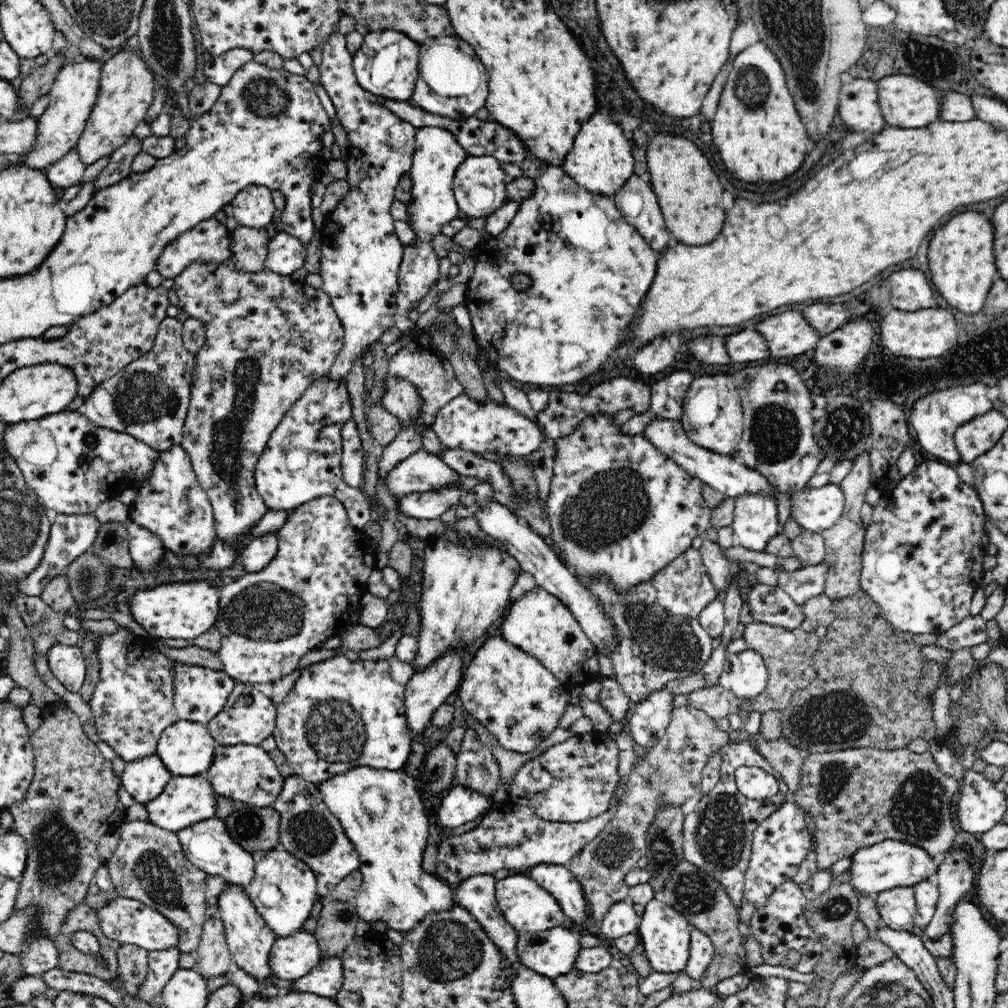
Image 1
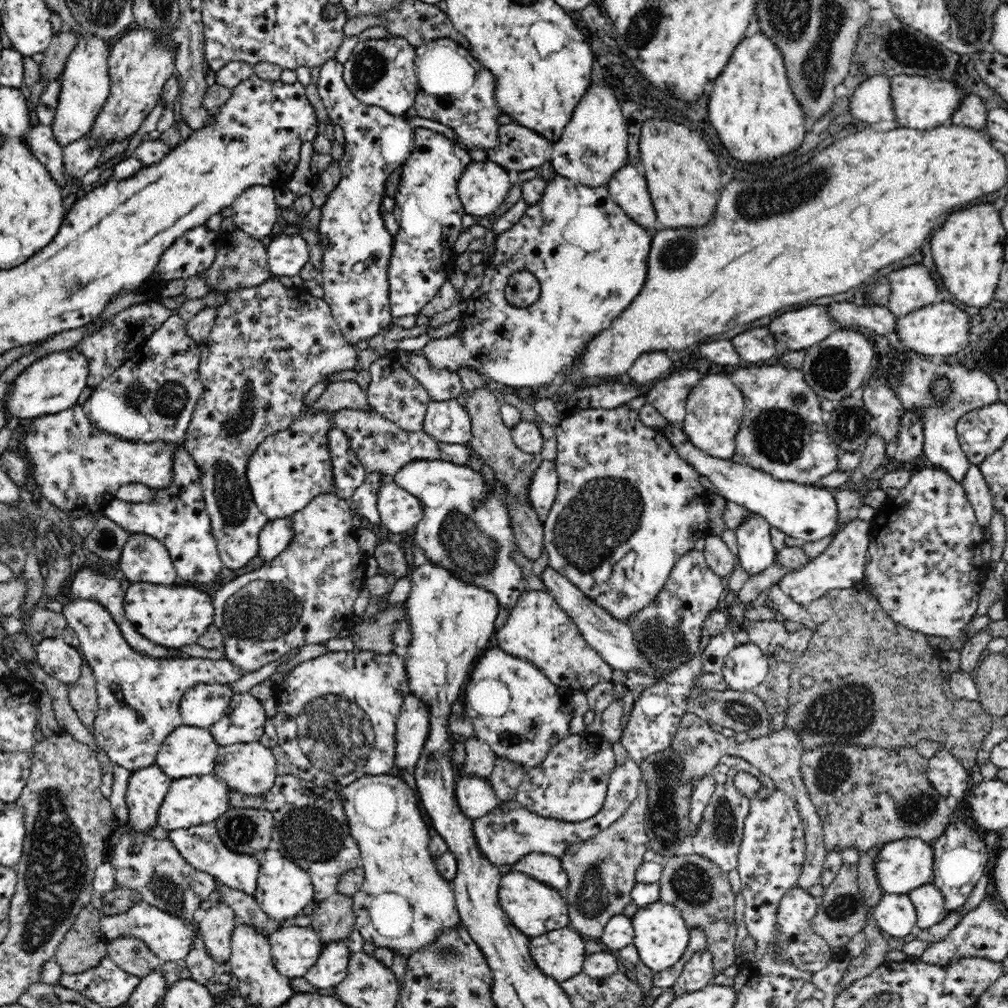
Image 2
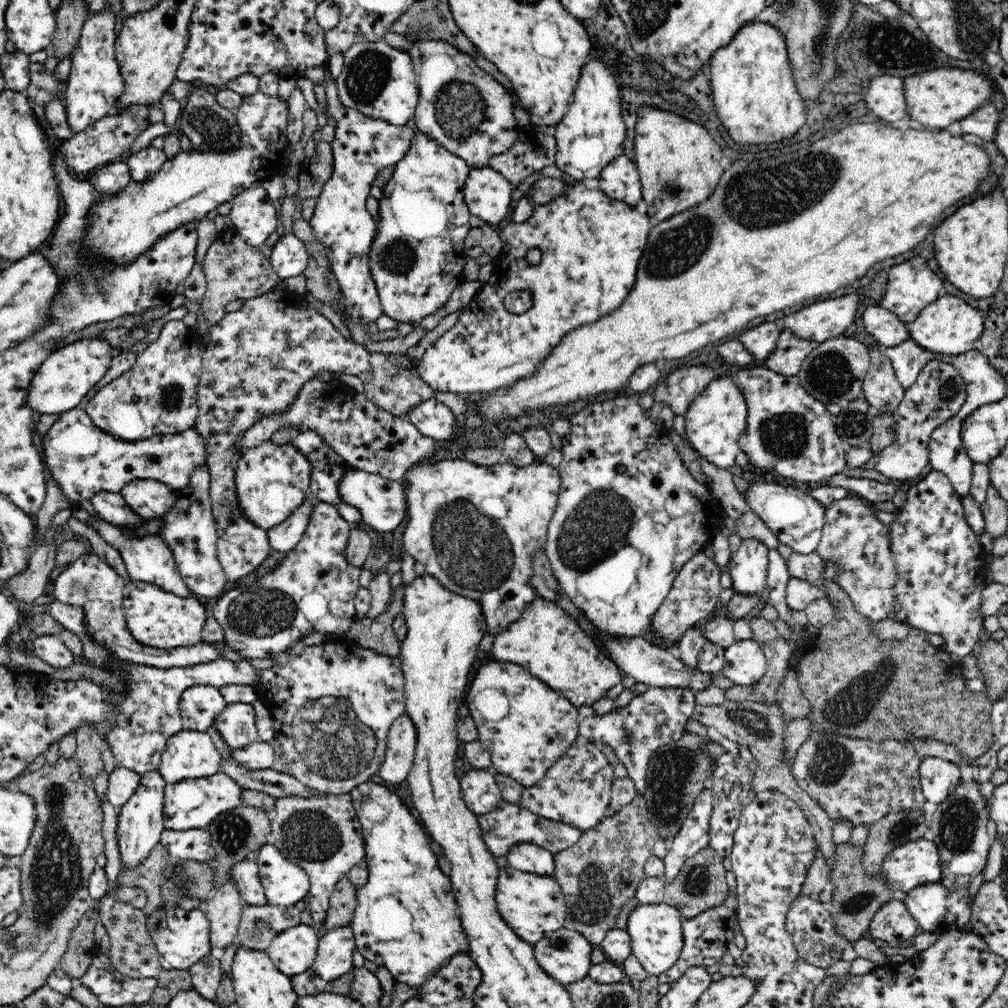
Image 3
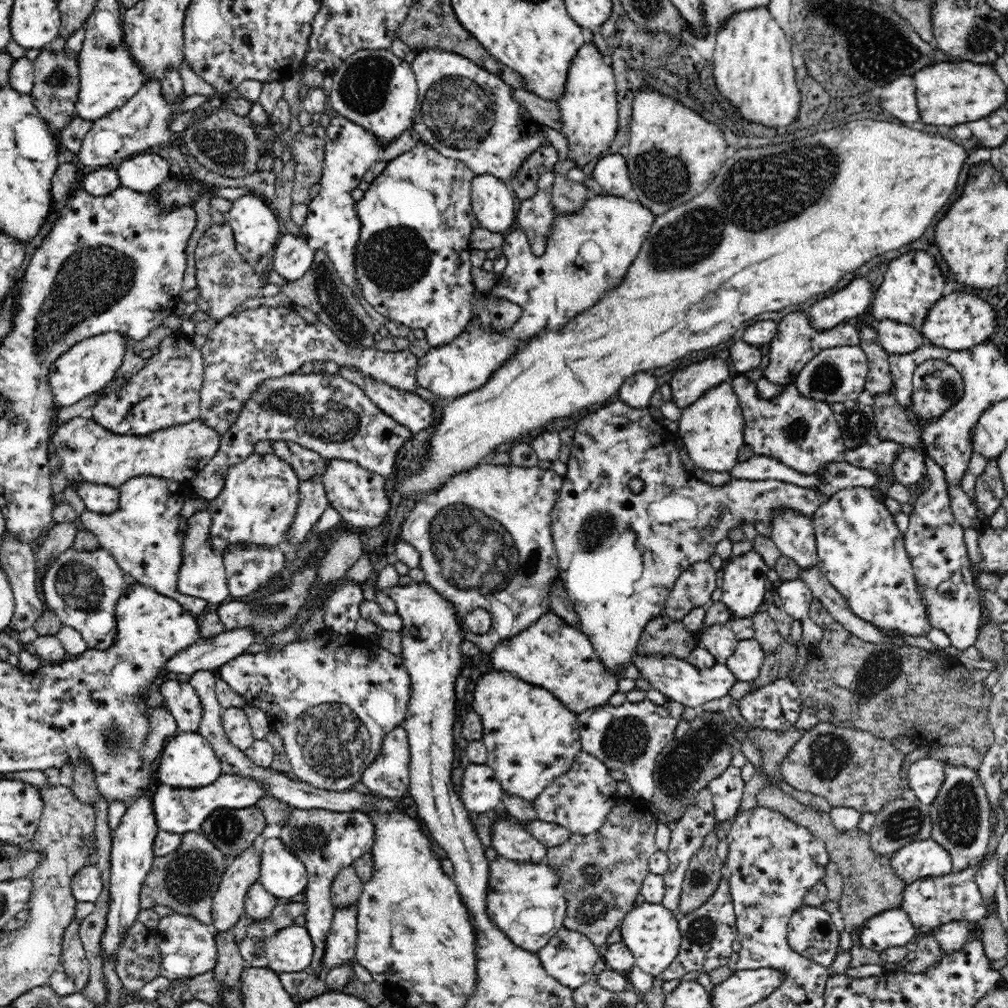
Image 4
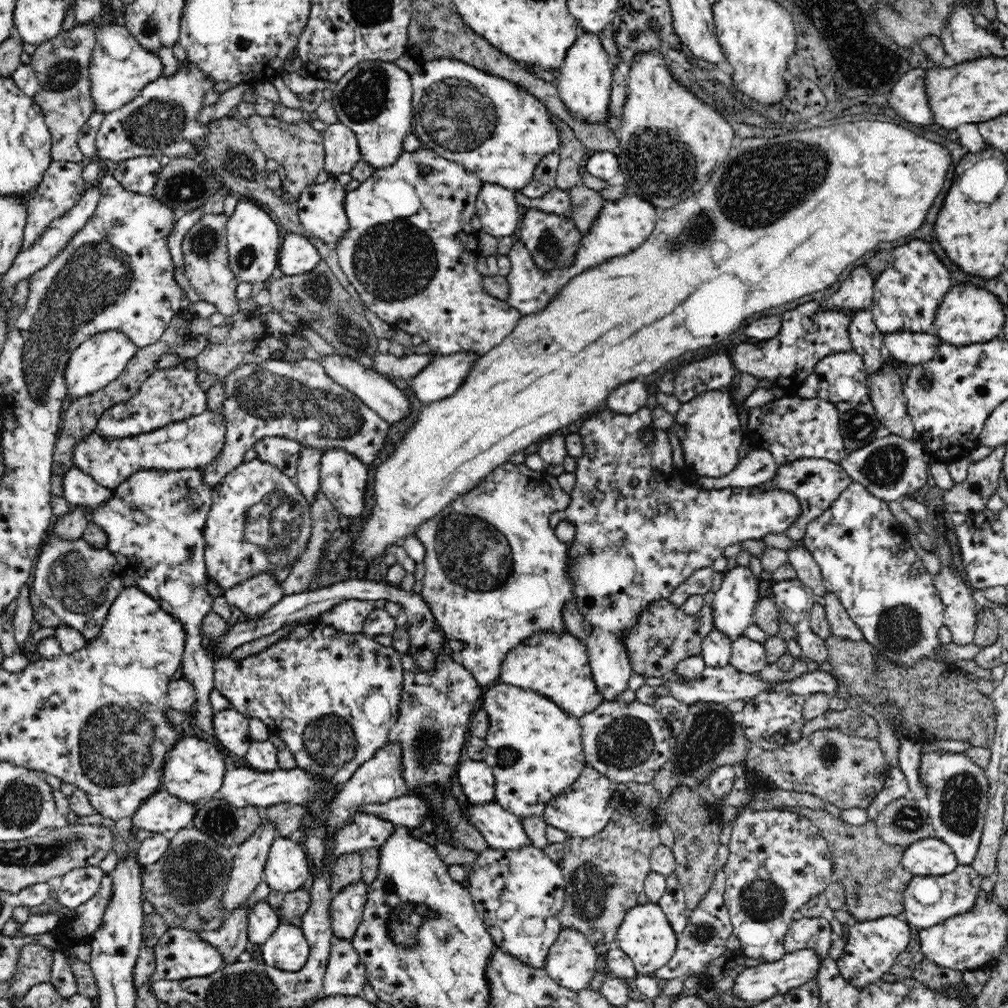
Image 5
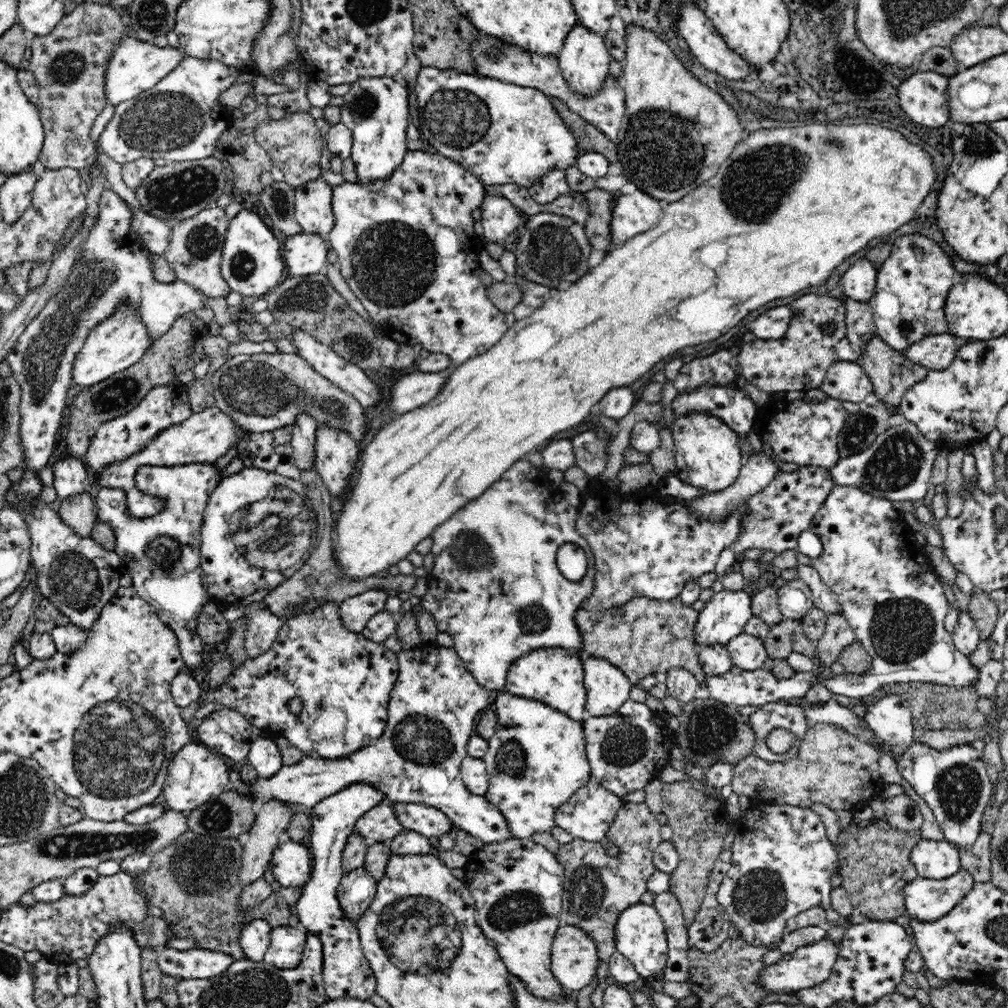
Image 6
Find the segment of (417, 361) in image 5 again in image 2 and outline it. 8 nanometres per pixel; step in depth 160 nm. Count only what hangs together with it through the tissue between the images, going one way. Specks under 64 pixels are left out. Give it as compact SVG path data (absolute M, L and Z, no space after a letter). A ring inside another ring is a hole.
M272 276L267 282L260 284L260 287L244 288L243 290L233 291L225 295L228 295L228 302L217 308L217 317L208 338L205 338L204 341L199 343L199 352L201 353L199 373L204 390L197 400L197 405L189 424L189 430L186 431L186 436L183 438L183 446L196 461L196 464L198 464L198 468L200 469L206 508L209 517L211 518L211 525L213 533L215 534L219 557L228 572L232 572L246 566L246 564L258 554L258 539L261 530L269 521L266 518L266 515L263 515L258 511L258 507L256 506L256 503L254 503L250 487L248 486L248 479L246 479L246 464L248 464L250 456L254 454L254 450L258 448L258 445L267 436L288 428L288 426L292 424L292 421L296 420L305 411L306 404L304 403L304 398L306 398L310 388L315 384L318 384L325 377L334 375L335 372L340 372L342 370L344 370L344 372L355 372L356 366L361 364L361 356L358 355L356 347L342 334L341 328L336 322L334 315L331 313L328 303L323 299L310 296L304 286L299 289L286 288L286 286L280 284L278 278ZM386 354L380 357L375 364L367 368L371 373L368 387L368 399L371 408L394 421L400 428L410 432L423 430L422 422L431 396L428 391L400 365L400 360L395 354Z

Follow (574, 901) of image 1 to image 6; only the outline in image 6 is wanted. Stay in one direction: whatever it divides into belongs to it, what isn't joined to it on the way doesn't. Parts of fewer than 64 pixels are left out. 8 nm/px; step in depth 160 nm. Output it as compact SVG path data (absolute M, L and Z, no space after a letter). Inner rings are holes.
M417 645L414 648L410 649L402 649L401 652L397 653L398 659L398 678L394 682L394 688L390 690L390 701L388 702L388 717L386 720L386 729L384 733L377 739L366 747L363 747L356 752L352 752L352 754L348 754L349 756L344 756L336 759L326 759L321 758L319 756L306 756L303 758L301 762L298 764L294 764L294 766L282 766L282 770L274 776L274 778L268 778L265 780L264 778L258 779L258 782L254 783L250 787L243 783L243 781L239 778L239 774L237 772L231 772L229 781L231 783L231 787L233 790L238 790L241 795L248 796L249 798L265 798L266 801L272 800L275 798L276 800L283 800L284 802L292 802L293 804L304 804L308 808L312 808L315 804L318 804L318 801L324 800L327 796L332 796L335 792L340 792L344 790L347 786L351 784L360 784L366 783L374 789L378 789L378 791L382 792L384 798L388 800L390 803L414 803L414 804L423 804L428 805L438 810L441 810L448 818L453 822L454 826L462 831L468 832L471 836L482 840L486 843L500 843L508 838L511 838L510 832L506 828L506 819L502 817L502 813L498 811L492 803L488 802L484 798L484 796L478 796L473 792L470 792L464 782L462 781L461 776L461 763L467 756L467 745L469 744L471 736L474 734L474 730L477 726L477 720L483 712L483 710L491 705L494 695L492 692L486 690L479 682L474 678L474 675L466 668L466 665L462 662L462 659L458 656L458 653L455 651L455 648L452 647L440 647L435 645Z

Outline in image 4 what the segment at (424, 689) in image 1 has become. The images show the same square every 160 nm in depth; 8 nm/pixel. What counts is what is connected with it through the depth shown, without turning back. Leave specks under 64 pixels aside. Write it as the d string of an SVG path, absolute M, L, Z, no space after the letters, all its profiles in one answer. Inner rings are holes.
M402 726L386 734L378 755L362 774L362 784L376 797L402 797L410 786L409 739Z

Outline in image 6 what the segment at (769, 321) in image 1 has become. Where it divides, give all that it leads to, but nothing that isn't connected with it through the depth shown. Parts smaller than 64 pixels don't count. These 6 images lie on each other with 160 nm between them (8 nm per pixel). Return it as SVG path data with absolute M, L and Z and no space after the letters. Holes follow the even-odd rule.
M859 259L846 270L841 282L842 286L839 289L841 297L868 303L876 294L877 269L871 261Z

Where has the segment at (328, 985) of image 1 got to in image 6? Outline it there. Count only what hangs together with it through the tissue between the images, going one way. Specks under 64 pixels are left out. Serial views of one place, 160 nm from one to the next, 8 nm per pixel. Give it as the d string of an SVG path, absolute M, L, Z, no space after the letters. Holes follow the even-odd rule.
M362 868L346 872L337 888L337 895L342 910L354 920L368 910L377 893L377 882L370 873Z

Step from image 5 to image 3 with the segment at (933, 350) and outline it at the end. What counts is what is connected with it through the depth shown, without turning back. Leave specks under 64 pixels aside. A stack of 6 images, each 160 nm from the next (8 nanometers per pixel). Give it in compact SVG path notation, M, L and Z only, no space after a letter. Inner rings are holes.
M868 305L860 319L863 321L865 330L871 337L875 337L878 345L896 348L895 346L911 339L907 323L879 305Z

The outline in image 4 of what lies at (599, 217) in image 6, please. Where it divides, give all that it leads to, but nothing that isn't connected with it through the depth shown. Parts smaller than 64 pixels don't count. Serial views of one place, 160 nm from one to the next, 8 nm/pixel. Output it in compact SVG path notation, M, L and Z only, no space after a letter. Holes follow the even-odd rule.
M559 175L552 187L553 205L560 214L577 213L590 197L591 193L584 183Z

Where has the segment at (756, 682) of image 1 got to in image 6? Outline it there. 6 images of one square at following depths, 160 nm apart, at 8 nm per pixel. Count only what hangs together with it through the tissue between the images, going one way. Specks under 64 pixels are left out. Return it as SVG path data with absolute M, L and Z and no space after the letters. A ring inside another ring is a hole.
M738 634L725 647L730 653L733 666L745 671L762 668L764 660L769 657L763 640L751 634Z

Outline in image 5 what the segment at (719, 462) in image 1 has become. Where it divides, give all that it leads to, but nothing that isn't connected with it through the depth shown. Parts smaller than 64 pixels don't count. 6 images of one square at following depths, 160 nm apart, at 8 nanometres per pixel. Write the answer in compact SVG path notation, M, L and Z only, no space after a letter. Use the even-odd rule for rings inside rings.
M795 542L797 547L787 550L789 563L796 570L797 579L802 581L808 588L811 588L816 599L821 601L828 590L825 587L820 567L812 558L810 551L804 549L802 542Z

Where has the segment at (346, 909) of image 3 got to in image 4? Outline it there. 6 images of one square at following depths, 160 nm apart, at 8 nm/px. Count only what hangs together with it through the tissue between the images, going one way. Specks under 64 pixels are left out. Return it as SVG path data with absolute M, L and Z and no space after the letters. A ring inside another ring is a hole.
M353 865L341 868L334 876L331 888L335 908L357 903L363 891L363 884Z

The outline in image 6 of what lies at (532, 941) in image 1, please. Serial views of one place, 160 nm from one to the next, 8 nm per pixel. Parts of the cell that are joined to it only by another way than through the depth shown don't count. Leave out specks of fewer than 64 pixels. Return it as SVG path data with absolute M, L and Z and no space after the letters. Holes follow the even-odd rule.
M561 924L550 957L554 977L570 992L582 990L597 974L597 945L580 927Z

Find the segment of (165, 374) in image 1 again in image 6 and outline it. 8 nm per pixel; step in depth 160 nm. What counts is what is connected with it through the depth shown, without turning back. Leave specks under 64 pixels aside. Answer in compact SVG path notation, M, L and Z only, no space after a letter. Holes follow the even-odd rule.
M176 378L167 385L157 386L149 390L149 393L134 410L101 424L91 438L88 450L83 458L95 490L101 487L97 482L99 476L110 465L129 459L133 454L146 448L146 445L166 428L181 423L192 413L186 385L180 383Z

